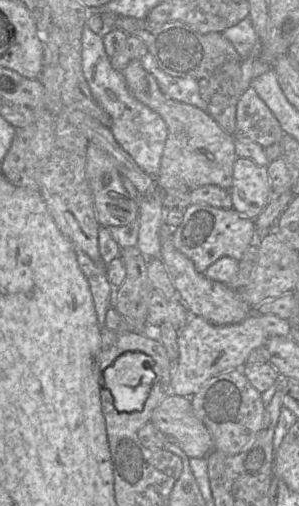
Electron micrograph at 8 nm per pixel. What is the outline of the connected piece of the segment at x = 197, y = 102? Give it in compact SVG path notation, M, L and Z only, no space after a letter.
M151 54L145 55L140 63L157 80L162 93L173 100L195 106L207 111L203 98L200 98L199 85L195 79L173 77L163 72L156 64Z

